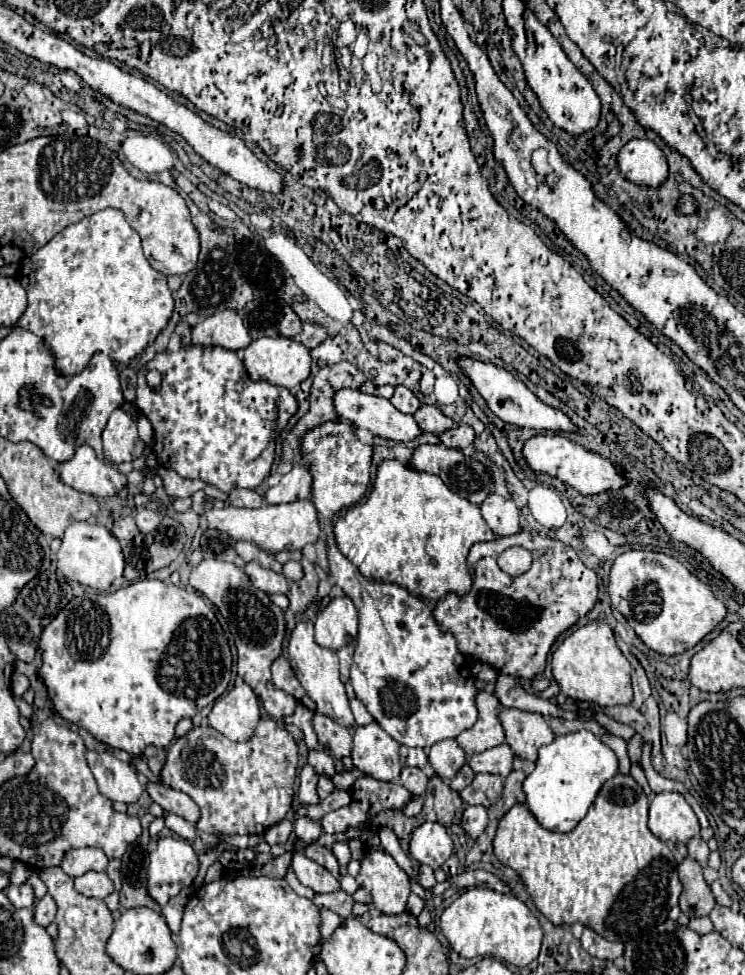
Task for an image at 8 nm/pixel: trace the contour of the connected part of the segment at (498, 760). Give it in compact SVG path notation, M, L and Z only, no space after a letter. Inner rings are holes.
M500 744L470 756L468 764L476 774L484 772L484 774L498 774L506 778L512 772L512 760L514 760L512 748L508 744Z

